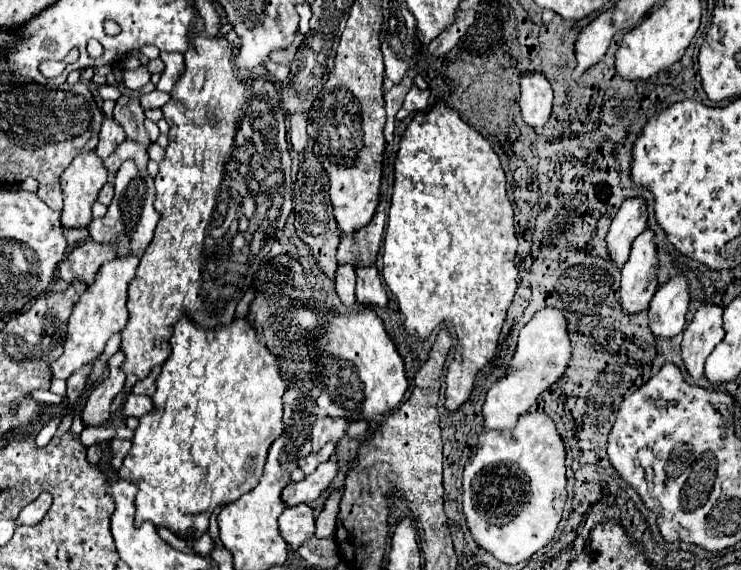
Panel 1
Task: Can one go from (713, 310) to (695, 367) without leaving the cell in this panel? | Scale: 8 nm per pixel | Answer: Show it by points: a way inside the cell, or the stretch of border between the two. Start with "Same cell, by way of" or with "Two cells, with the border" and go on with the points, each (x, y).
Same cell, by way of (715, 328)

